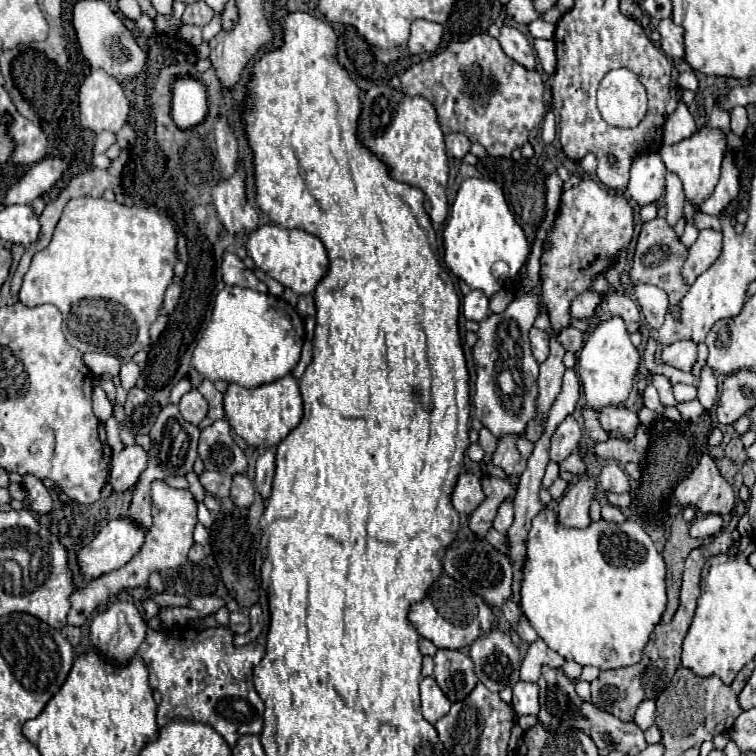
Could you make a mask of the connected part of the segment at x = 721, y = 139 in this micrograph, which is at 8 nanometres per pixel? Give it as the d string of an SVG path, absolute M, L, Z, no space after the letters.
M703 126L697 134L693 134L687 140L681 140L679 144L673 144L669 152L661 152L661 158L669 172L677 174L683 182L685 198L689 204L693 204L697 210L699 206L713 194L719 174L721 174L721 160L725 152L725 134L721 130L713 130L709 126Z

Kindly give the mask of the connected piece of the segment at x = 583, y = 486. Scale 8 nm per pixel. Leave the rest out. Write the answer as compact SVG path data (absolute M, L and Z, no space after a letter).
M579 476L575 484L571 484L565 496L559 500L559 520L571 528L587 528L591 524L589 506L599 490L599 482L593 476Z

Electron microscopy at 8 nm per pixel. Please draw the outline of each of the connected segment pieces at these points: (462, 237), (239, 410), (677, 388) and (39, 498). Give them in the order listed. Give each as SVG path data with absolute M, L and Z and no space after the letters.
M467 178L459 186L455 202L451 206L451 216L443 232L443 246L443 260L447 268L457 278L467 282L471 290L481 290L487 298L493 298L493 294L501 288L499 278L493 274L495 264L497 268L499 260L507 262L507 278L513 278L527 262L531 252L525 232L515 222L515 216L505 202L503 188L494 180L482 178Z
M287 374L275 382L261 384L257 388L229 384L225 392L225 416L235 434L241 436L249 446L275 448L299 424L303 416L297 380L291 374Z
M673 384L673 394L677 402L689 402L697 398L697 388L695 386L687 386L687 384Z
M33 474L23 476L23 486L29 494L29 506L37 514L47 514L51 510L51 492L45 488L45 484L35 478Z

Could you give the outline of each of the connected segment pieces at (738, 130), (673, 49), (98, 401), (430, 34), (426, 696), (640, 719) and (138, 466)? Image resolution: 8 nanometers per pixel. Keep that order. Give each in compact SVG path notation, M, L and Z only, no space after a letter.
M735 108L731 112L731 132L735 132L737 136L743 136L747 128L747 112L745 108Z
M663 18L657 24L657 32L661 34L663 52L673 60L683 58L685 48L683 48L683 28L681 26L677 26L671 18Z
M99 386L93 388L93 412L101 422L105 422L113 414L113 404L109 402L107 394Z
M415 20L411 26L411 38L409 38L409 52L411 54L433 54L439 48L443 36L443 26L433 24L427 20Z
M433 678L421 680L421 714L429 724L435 724L439 718L443 718L449 712L451 704L445 698L445 694L437 688Z
M643 700L639 706L637 706L637 712L635 712L635 722L641 730L647 730L655 720L655 702L653 700Z
M137 444L127 446L121 452L113 454L111 470L107 478L107 484L111 484L113 488L113 494L123 494L139 480L141 472L145 470L145 460L147 460L147 452Z

